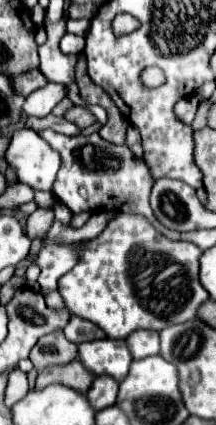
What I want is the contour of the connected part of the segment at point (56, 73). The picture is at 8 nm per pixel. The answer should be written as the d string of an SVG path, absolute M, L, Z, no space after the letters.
M59 20L57 24L45 22L45 30L47 30L47 42L39 46L39 58L41 58L39 70L49 82L73 84L77 56L67 56L59 50L59 40L65 34L65 20Z

